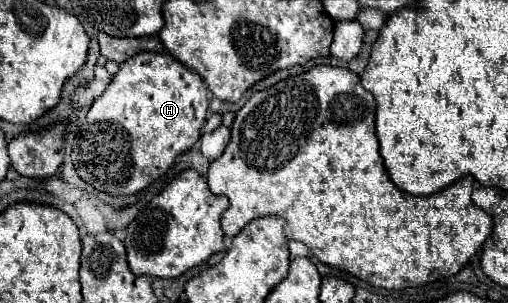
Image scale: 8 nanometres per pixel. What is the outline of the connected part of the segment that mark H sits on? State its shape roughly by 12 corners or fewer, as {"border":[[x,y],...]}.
{"border":[[138,53],[82,115],[72,161],[136,195],[192,149],[202,77]]}

